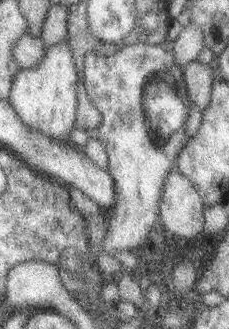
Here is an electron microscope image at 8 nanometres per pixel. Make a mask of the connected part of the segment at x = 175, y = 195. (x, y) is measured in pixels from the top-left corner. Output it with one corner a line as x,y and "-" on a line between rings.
170,168
158,200
160,225
166,235
188,239
203,231
204,205
192,183

